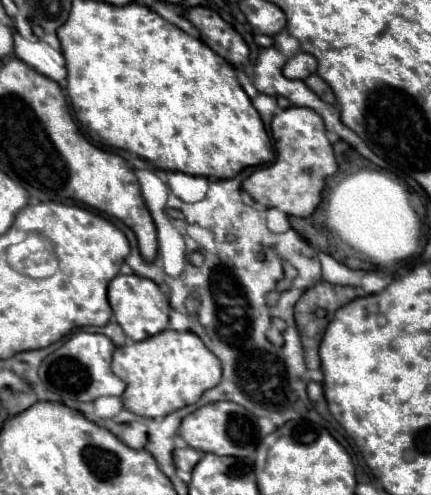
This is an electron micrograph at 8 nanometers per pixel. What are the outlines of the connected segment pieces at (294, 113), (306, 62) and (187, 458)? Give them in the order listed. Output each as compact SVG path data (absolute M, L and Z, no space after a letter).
M290 106L272 118L270 130L276 146L276 160L270 166L254 170L242 182L242 188L264 208L278 208L288 216L310 216L320 204L324 180L338 168L332 144L326 138L324 122L310 108Z
M298 52L284 66L284 76L296 78L296 80L306 80L314 72L316 72L316 58L306 52Z
M184 448L184 450L174 450L174 464L178 470L192 472L196 462L202 458L202 454L194 448Z

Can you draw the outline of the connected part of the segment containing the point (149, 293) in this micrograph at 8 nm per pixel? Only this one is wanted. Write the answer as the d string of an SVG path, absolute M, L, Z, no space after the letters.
M118 274L108 284L108 302L112 306L114 318L118 320L118 324L126 332L126 336L132 340L146 340L168 328L168 320L170 320L168 298L160 292L158 284L148 278L142 278L136 274L130 274L130 276Z

